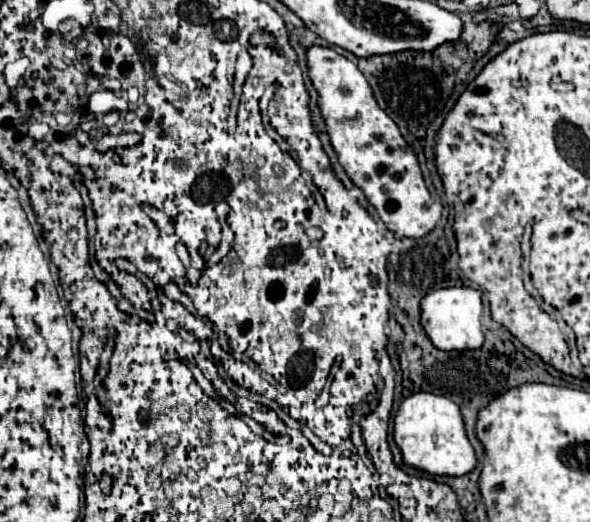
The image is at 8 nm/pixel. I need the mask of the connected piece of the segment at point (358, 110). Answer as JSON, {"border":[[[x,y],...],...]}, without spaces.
{"border":[[[309,48],[307,64],[313,86],[319,92],[321,114],[327,122],[331,144],[347,176],[359,184],[389,230],[407,238],[429,234],[441,220],[443,206],[431,198],[415,152],[411,152],[389,114],[375,102],[367,78],[351,60],[337,54],[333,48]]]}

